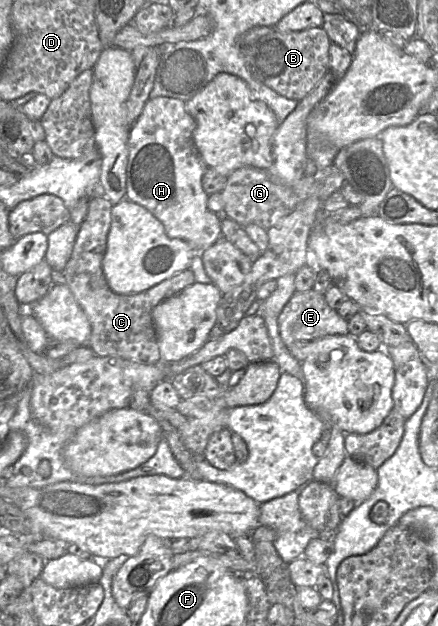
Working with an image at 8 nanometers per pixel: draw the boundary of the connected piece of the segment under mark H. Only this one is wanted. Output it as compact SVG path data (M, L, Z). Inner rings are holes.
M163 96L147 100L129 132L125 198L153 214L163 224L168 237L182 239L200 253L219 240L222 233L221 215L208 209L208 195L201 185L207 165L194 145L194 128L195 122L186 111L184 101Z

